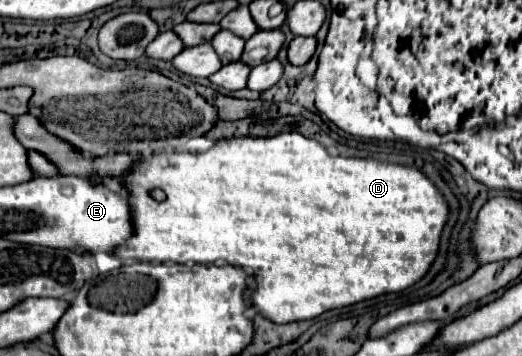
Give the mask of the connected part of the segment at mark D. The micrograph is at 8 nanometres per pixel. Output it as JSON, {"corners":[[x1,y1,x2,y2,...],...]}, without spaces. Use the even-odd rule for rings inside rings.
{"corners":[[283,132,273,138,221,140,209,152,197,152,197,154,191,154,191,152,151,154,149,164,145,164,145,168,141,168,141,172,133,172,133,176,125,176,125,180,121,180,121,182,123,182,123,186,127,186,129,202,133,204,135,236,129,244,117,248,115,256,147,260,147,262,179,262,179,264,227,262,227,264,233,264,239,268,251,268,251,274,257,282,257,288,253,294,253,306,265,318,269,318,277,324,313,320,327,310,353,306,357,302,371,300,375,296,389,294,389,292,403,292,405,288,413,286,427,274,427,270,435,262,437,252,439,252,439,238,449,220,449,204,445,202,443,194,417,168,389,164,389,162,363,160,363,158,331,156,325,150,325,146,321,146,317,140,309,140,309,138,301,136,299,132],[153,188,161,188,167,194,167,198,163,202,149,198,149,190,153,190]]}

